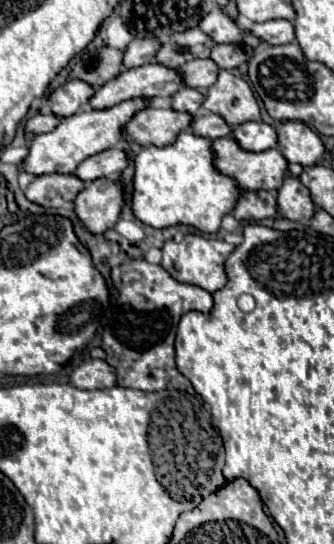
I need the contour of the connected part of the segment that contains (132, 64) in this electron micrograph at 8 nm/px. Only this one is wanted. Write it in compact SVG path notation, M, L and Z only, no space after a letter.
M138 38L124 50L124 68L136 68L152 62L160 50L160 40Z

